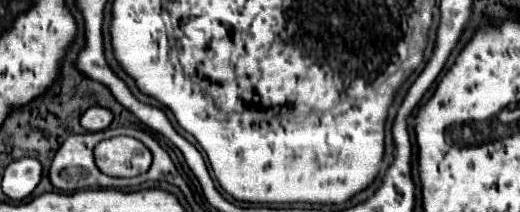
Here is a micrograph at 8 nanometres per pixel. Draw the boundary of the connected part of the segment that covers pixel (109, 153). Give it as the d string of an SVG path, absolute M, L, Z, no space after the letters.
M113 137L95 147L97 167L113 177L135 177L151 167L151 151L133 137Z

